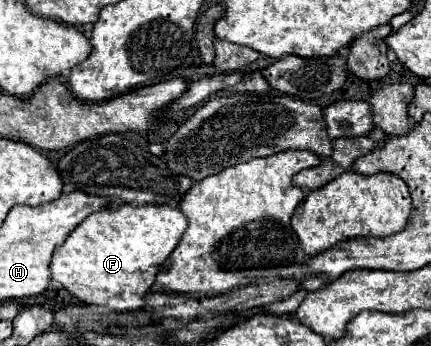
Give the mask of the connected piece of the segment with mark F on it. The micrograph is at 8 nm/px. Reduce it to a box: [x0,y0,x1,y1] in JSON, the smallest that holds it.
[50,205,186,311]

